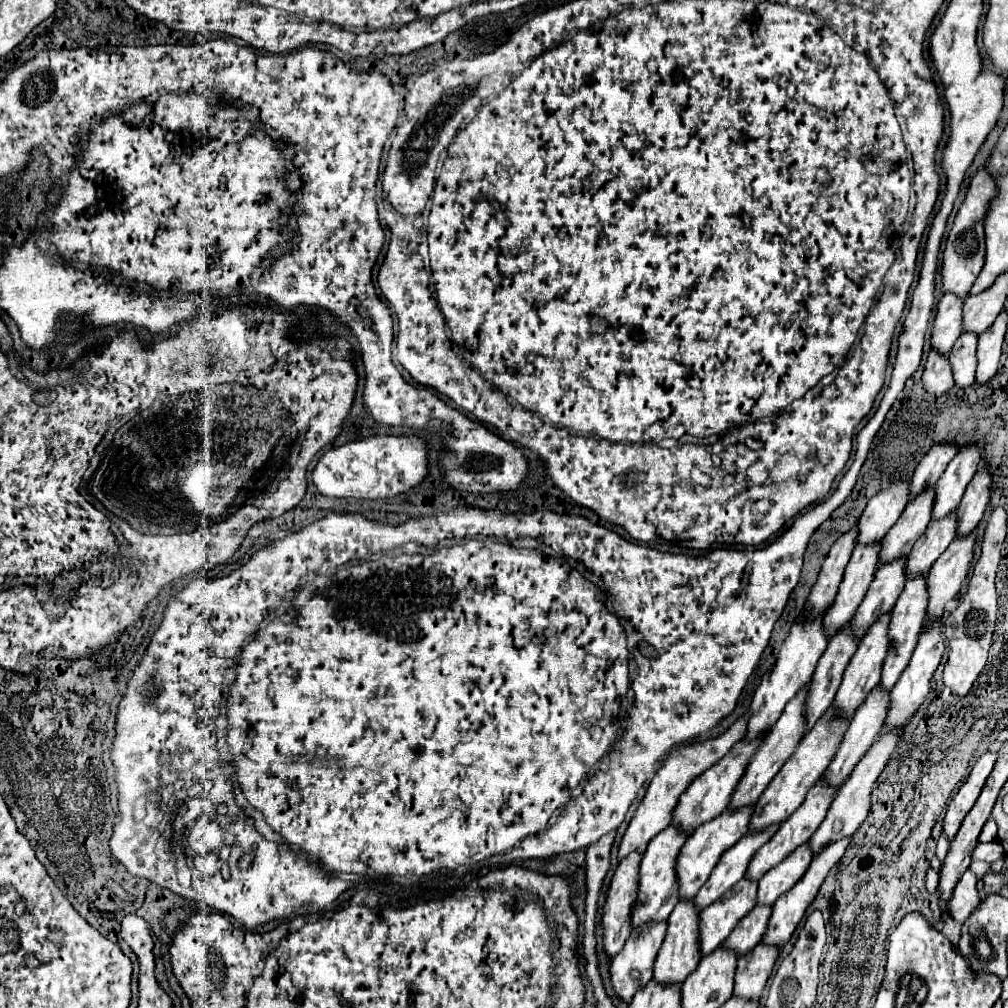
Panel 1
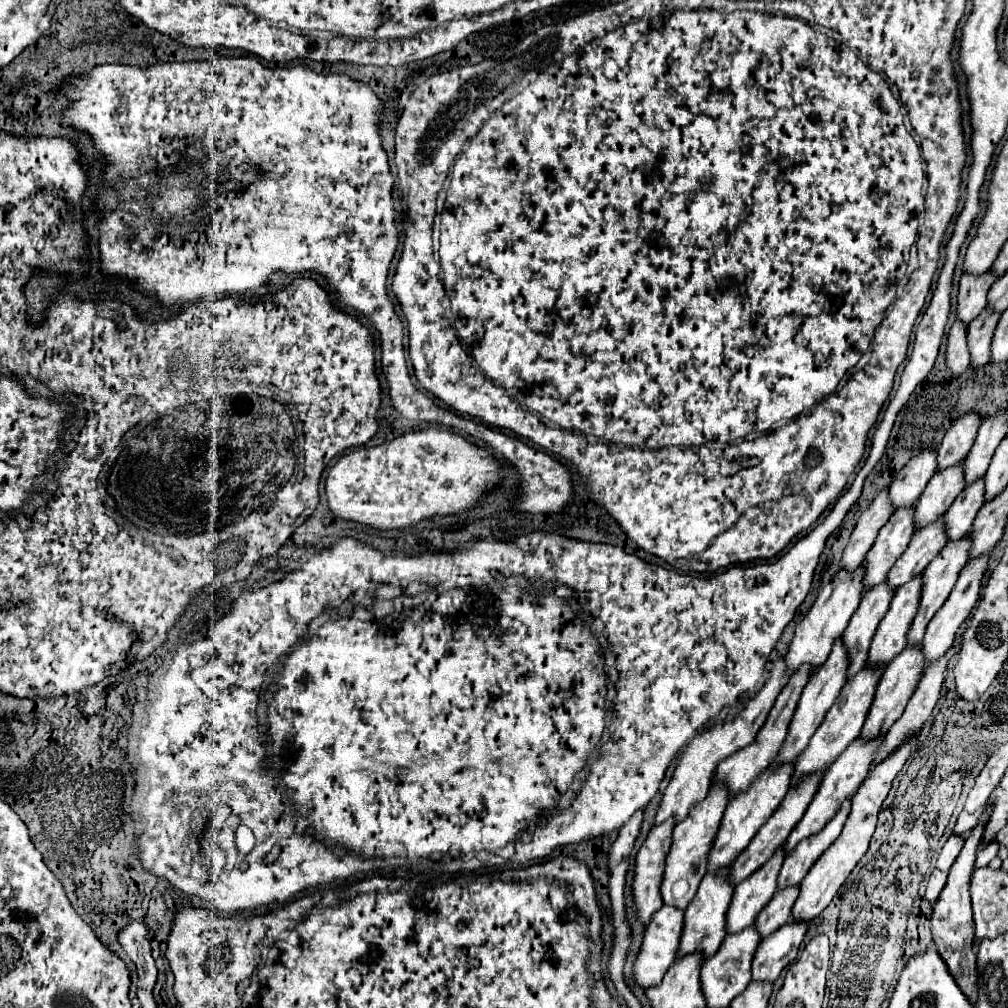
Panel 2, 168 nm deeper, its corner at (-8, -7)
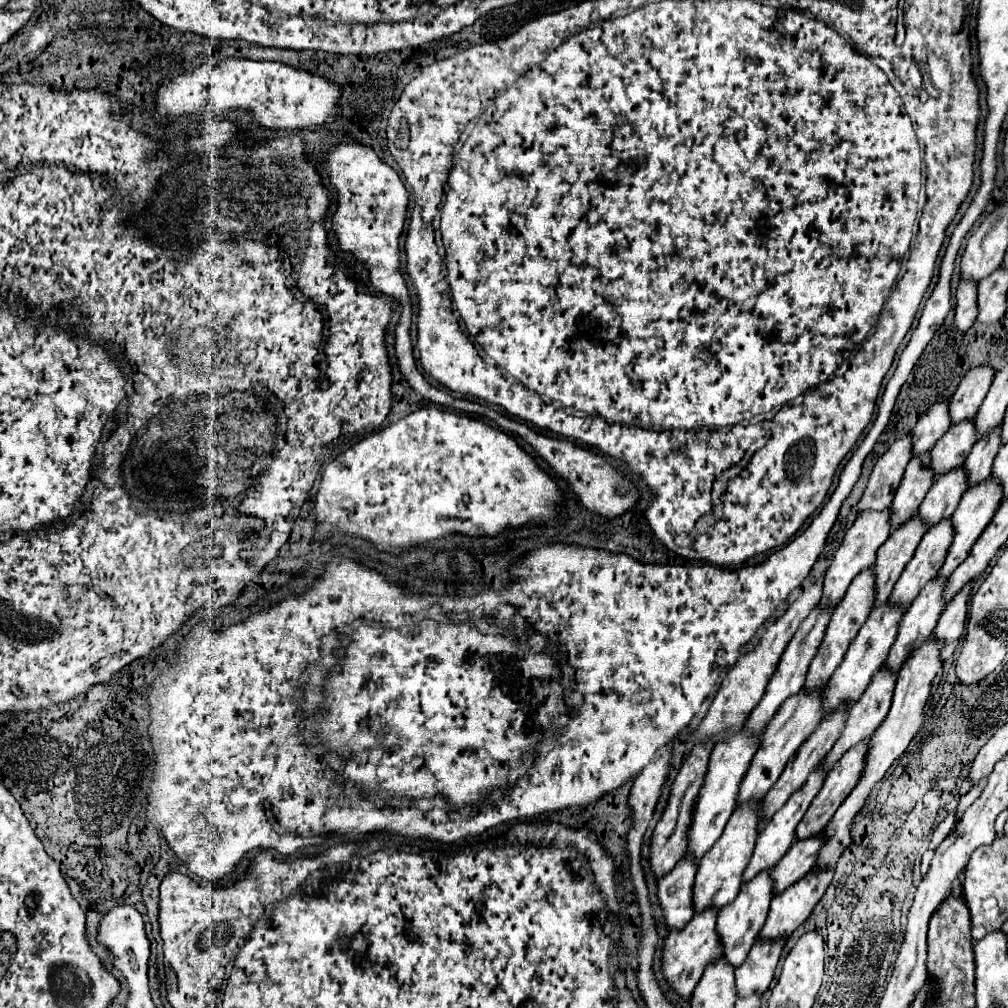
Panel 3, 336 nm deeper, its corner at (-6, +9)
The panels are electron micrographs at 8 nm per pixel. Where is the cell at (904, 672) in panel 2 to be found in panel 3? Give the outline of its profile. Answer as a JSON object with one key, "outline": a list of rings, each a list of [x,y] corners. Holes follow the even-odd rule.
{"outline":[[[937,576],[935,580],[929,580],[905,612],[899,624],[899,636],[891,646],[887,658],[887,666],[893,672],[899,672],[901,660],[905,660],[905,656],[909,656],[909,652],[917,644],[921,644],[921,640],[925,640],[925,636],[933,634],[937,620],[945,608],[943,592],[947,588],[947,580],[947,576]]]}

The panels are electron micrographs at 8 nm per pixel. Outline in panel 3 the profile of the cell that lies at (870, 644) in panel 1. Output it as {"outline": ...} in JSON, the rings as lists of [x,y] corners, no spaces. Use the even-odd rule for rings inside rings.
{"outline":[[[951,518],[941,520],[935,526],[931,526],[927,530],[927,534],[923,536],[921,544],[917,546],[913,560],[907,564],[901,578],[897,580],[893,594],[891,594],[891,602],[897,602],[907,608],[915,600],[917,592],[931,578],[937,576],[937,572],[941,570],[941,566],[945,562],[951,542],[953,542]]]}

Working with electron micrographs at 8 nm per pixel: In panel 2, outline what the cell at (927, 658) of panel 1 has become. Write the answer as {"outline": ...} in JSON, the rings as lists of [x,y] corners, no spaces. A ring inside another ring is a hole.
{"outline":[[[981,556],[979,560],[973,560],[971,564],[967,564],[967,566],[959,572],[957,584],[955,584],[955,588],[951,590],[947,602],[939,608],[937,616],[929,622],[929,628],[927,628],[927,632],[925,632],[923,646],[921,646],[921,652],[923,652],[925,660],[927,660],[927,664],[933,664],[933,662],[937,662],[939,658],[943,658],[943,656],[947,654],[947,650],[951,648],[951,644],[953,644],[953,640],[955,640],[955,634],[957,634],[959,626],[963,624],[963,620],[971,614],[973,606],[977,604],[977,600],[979,600],[979,590],[981,590],[981,578],[983,578],[983,574],[985,574],[985,570],[987,570],[987,560],[989,560],[989,556]]]}

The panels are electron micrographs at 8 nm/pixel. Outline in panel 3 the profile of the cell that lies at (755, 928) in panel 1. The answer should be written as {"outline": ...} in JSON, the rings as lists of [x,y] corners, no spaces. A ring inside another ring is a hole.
{"outline":[[[823,834],[797,840],[771,870],[771,876],[775,880],[775,892],[783,892],[785,888],[801,880],[801,876],[805,876],[815,866],[823,844],[825,844]]]}

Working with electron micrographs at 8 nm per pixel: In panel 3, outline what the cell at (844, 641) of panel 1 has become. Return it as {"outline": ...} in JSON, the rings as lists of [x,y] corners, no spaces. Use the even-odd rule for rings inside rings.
{"outline":[[[913,514],[905,524],[895,528],[891,536],[885,540],[885,544],[879,548],[877,562],[873,566],[877,580],[875,606],[891,596],[895,582],[899,580],[901,572],[913,558],[915,548],[919,546],[925,532],[927,532],[927,524],[921,522],[919,514]]]}

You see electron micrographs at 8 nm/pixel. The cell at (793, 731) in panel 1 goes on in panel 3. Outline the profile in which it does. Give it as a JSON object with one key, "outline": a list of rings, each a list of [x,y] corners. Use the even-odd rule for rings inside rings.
{"outline":[[[873,566],[865,568],[865,572],[859,572],[857,578],[853,580],[853,584],[849,584],[849,592],[845,592],[843,600],[835,606],[835,612],[831,616],[831,622],[827,626],[827,634],[823,638],[823,644],[815,656],[815,660],[811,662],[809,674],[807,674],[807,688],[819,688],[821,684],[825,684],[829,680],[829,676],[835,672],[837,664],[841,664],[853,636],[857,636],[861,624],[865,624],[869,612],[873,610],[873,602],[875,602],[875,576],[873,576]]]}

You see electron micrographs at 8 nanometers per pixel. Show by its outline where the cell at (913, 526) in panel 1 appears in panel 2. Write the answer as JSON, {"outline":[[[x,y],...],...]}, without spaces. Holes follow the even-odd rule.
{"outline":[[[959,464],[955,468],[947,468],[945,472],[935,472],[923,490],[921,498],[915,502],[915,530],[921,530],[947,512],[953,500],[963,490],[963,472],[959,472]]]}

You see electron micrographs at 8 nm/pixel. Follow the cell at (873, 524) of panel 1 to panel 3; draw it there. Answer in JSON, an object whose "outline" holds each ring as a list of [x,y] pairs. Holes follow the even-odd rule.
{"outline":[[[941,400],[935,402],[917,422],[911,432],[913,438],[913,454],[921,454],[933,448],[933,444],[949,430],[951,416],[949,416],[949,402]]]}

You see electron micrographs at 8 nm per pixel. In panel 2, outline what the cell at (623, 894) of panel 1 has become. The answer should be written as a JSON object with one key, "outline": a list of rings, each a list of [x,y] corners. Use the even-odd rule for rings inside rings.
{"outline":[[[665,820],[655,826],[635,858],[635,878],[633,878],[633,904],[643,926],[651,922],[651,916],[663,906],[659,884],[663,876],[665,856],[671,844],[673,820]]]}

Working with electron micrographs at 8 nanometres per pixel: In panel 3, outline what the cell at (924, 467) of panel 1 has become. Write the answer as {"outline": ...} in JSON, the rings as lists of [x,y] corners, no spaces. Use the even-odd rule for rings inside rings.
{"outline":[[[975,366],[961,378],[949,404],[953,424],[967,418],[975,418],[981,402],[989,392],[993,376],[995,376],[993,366]]]}

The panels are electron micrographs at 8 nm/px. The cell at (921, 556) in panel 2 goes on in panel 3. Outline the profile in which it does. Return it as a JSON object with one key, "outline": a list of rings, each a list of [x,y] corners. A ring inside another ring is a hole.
{"outline":[[[965,466],[953,468],[935,478],[923,504],[919,506],[919,516],[927,522],[927,526],[953,516],[963,492],[967,490],[967,478]]]}

